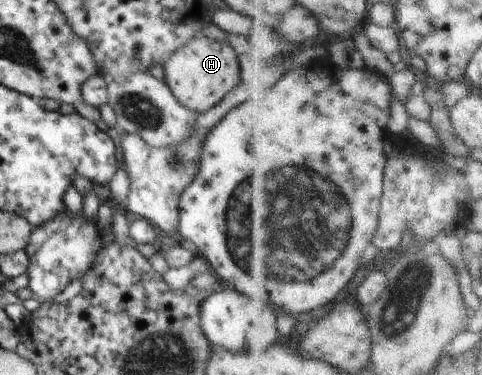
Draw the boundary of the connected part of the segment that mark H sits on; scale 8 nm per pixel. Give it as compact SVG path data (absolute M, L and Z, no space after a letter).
M205 35L196 36L162 64L164 82L182 106L195 113L206 112L222 101L237 84L240 84L239 47L236 41L227 43Z

